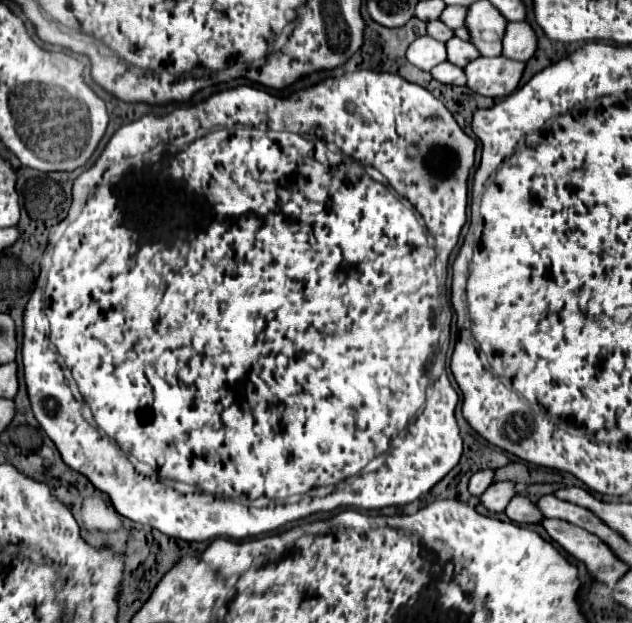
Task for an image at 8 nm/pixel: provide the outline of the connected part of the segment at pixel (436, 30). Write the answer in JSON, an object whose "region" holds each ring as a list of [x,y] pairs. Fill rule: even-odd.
{"region":[[[434,20],[434,22],[428,22],[428,36],[436,38],[440,42],[446,42],[446,40],[450,40],[454,36],[454,30],[448,28],[444,22]]]}

